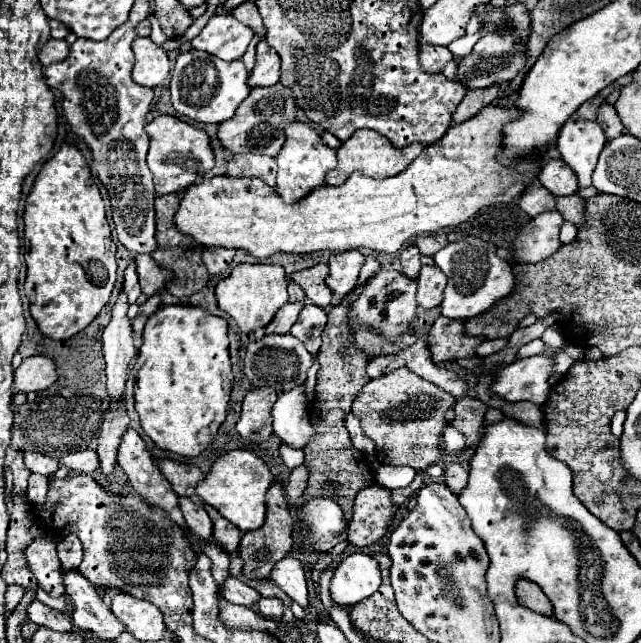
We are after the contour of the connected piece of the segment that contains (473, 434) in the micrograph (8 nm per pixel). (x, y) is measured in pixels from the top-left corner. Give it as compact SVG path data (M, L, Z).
M470 396L460 398L454 406L452 424L456 424L456 428L460 428L460 432L464 432L464 436L468 440L468 448L472 444L476 444L480 434L482 434L486 410L488 410L488 406L482 400L470 398Z

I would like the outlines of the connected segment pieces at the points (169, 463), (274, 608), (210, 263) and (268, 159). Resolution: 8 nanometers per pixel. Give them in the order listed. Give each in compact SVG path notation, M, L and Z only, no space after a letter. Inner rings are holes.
M164 458L158 462L158 466L178 496L194 496L196 484L204 478L202 470L194 464L182 464L182 462Z
M260 598L258 602L258 612L266 618L280 620L284 614L284 602L280 598Z
M206 248L202 252L202 262L208 268L208 272L212 276L222 274L226 270L226 266L232 262L236 250L228 250L228 248Z
M234 154L228 162L228 176L256 176L266 184L276 184L276 160L272 156L260 154Z

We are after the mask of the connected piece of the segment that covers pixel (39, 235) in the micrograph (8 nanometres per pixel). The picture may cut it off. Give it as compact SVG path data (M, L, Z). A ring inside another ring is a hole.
M62 144L58 154L50 158L36 176L24 208L24 238L30 244L26 256L28 276L24 282L24 294L30 300L30 314L44 336L52 340L68 340L84 330L108 304L116 282L116 246L110 238L104 202L84 156L74 146Z

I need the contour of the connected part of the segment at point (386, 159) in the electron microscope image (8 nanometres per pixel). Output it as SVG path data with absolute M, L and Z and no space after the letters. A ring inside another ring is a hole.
M356 130L348 140L342 142L342 146L338 148L338 166L334 170L330 170L324 178L326 184L332 184L332 186L338 186L342 182L346 182L346 178L354 172L354 170L360 170L362 174L366 176L372 176L372 178L388 178L388 176L394 176L398 174L400 170L404 170L420 152L424 150L422 144L410 144L402 150L394 148L388 138L384 138L382 134L374 132L374 130Z

